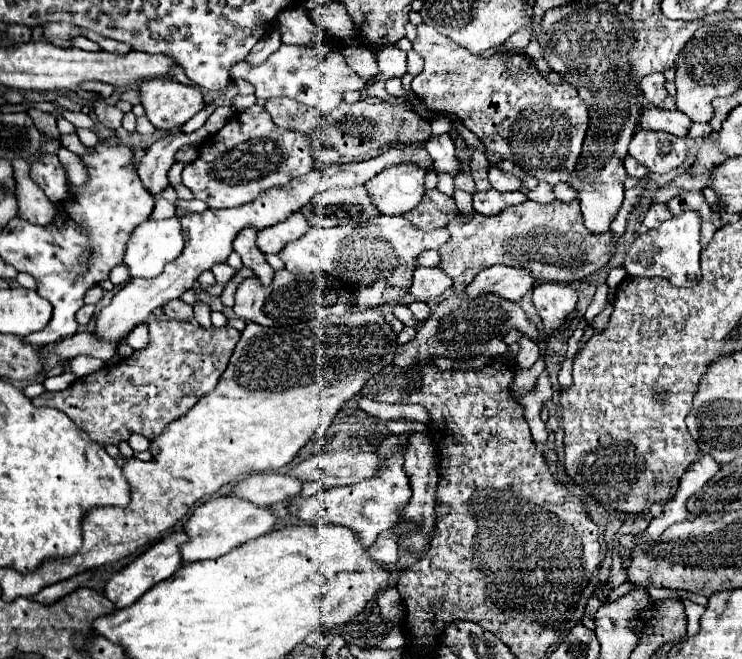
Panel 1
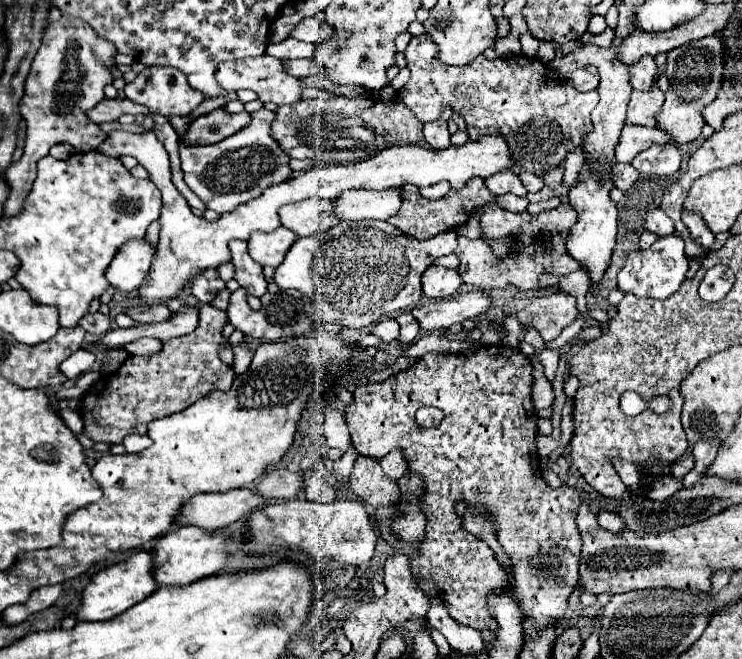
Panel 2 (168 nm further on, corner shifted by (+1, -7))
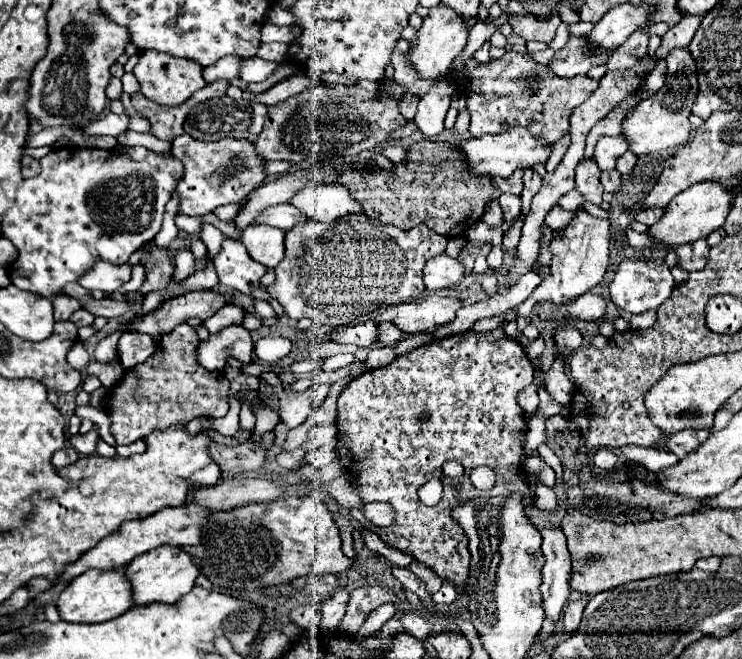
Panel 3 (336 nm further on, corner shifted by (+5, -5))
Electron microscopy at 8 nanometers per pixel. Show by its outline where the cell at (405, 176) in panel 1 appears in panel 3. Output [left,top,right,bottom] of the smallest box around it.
[292,183,362,223]

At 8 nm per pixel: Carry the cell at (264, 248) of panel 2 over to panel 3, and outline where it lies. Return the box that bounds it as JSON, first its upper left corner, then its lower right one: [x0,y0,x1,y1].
[240,223,284,267]

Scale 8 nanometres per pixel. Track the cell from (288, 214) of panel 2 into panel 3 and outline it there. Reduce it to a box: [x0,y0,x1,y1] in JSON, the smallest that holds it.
[258,203,308,229]

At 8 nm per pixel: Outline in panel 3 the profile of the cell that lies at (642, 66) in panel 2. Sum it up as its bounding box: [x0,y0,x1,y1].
[606,29,648,71]

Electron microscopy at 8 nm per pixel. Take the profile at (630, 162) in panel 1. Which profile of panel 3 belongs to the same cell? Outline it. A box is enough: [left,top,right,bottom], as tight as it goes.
[600,169,622,191]

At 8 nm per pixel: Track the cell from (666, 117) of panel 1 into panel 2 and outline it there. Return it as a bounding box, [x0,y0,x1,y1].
[614,125,668,163]

